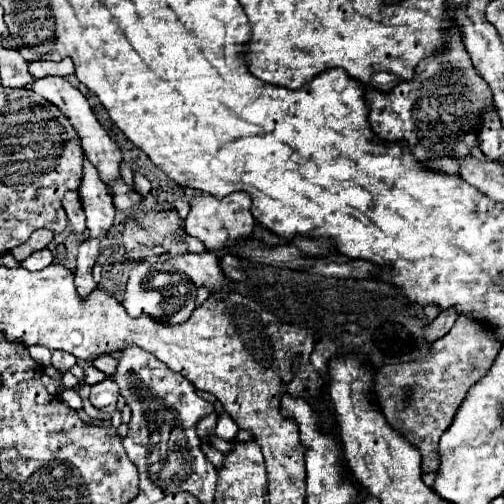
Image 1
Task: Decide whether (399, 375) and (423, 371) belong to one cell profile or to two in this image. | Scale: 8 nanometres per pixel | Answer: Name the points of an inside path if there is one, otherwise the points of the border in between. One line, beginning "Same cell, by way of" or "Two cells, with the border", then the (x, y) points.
Same cell, by way of (411, 367)

